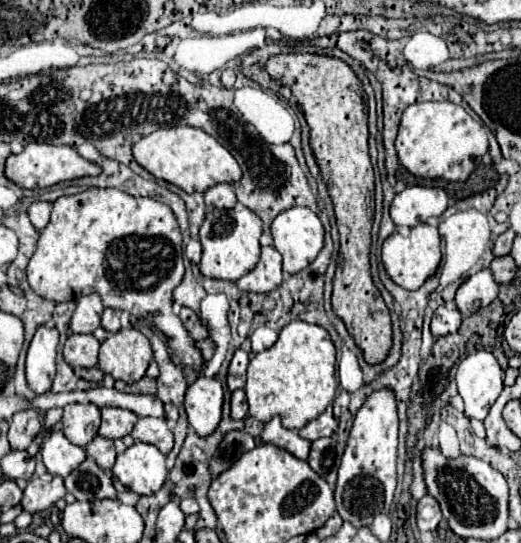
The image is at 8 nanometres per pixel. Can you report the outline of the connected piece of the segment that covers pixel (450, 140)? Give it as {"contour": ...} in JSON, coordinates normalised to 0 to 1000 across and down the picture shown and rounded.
{"contour":[[[864,186],[795,190],[772,212],[760,278],[768,300],[798,326],[894,333],[937,282],[937,249],[929,230],[906,219],[887,193]]]}

